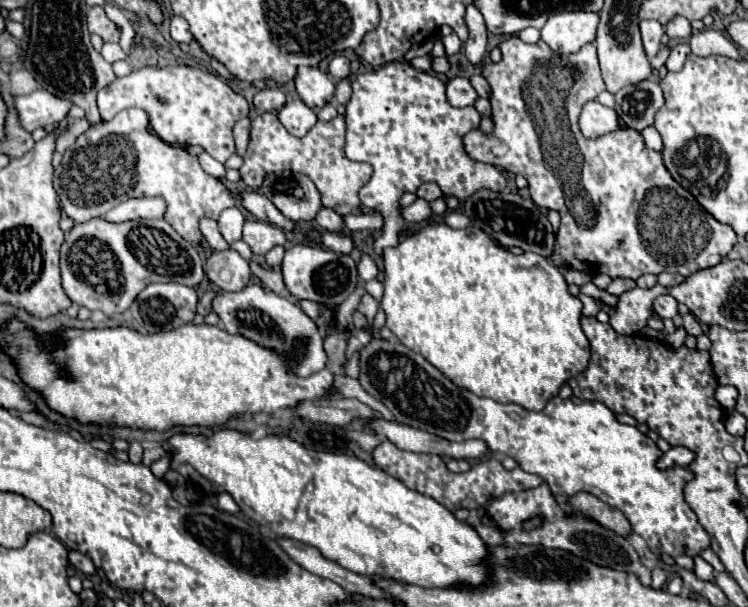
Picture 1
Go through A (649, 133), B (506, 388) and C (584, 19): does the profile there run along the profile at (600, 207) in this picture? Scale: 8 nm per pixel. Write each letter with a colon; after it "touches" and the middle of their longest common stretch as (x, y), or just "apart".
A: touches (645, 144)
B: touches (554, 264)
C: touches (564, 54)

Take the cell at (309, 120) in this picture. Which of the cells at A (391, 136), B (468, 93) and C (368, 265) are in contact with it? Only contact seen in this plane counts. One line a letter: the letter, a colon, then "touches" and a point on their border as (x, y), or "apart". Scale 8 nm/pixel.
A: apart
B: apart
C: apart

